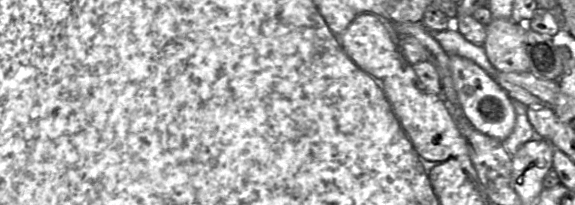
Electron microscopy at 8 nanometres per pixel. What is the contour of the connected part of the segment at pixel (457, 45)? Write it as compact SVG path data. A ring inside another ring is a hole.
M451 29L429 32L449 56L458 55L470 59L483 68L491 77L499 72L490 63L484 47L470 43L460 32Z

